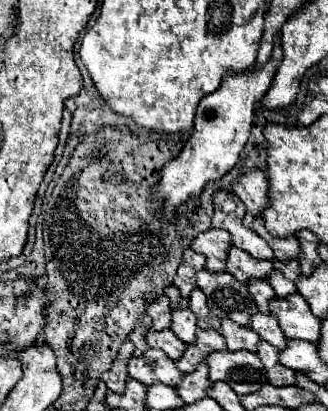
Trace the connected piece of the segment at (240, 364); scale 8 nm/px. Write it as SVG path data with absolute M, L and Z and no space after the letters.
M215 351L205 359L211 381L225 381L237 395L259 391L267 383L267 375L259 357L251 351Z

